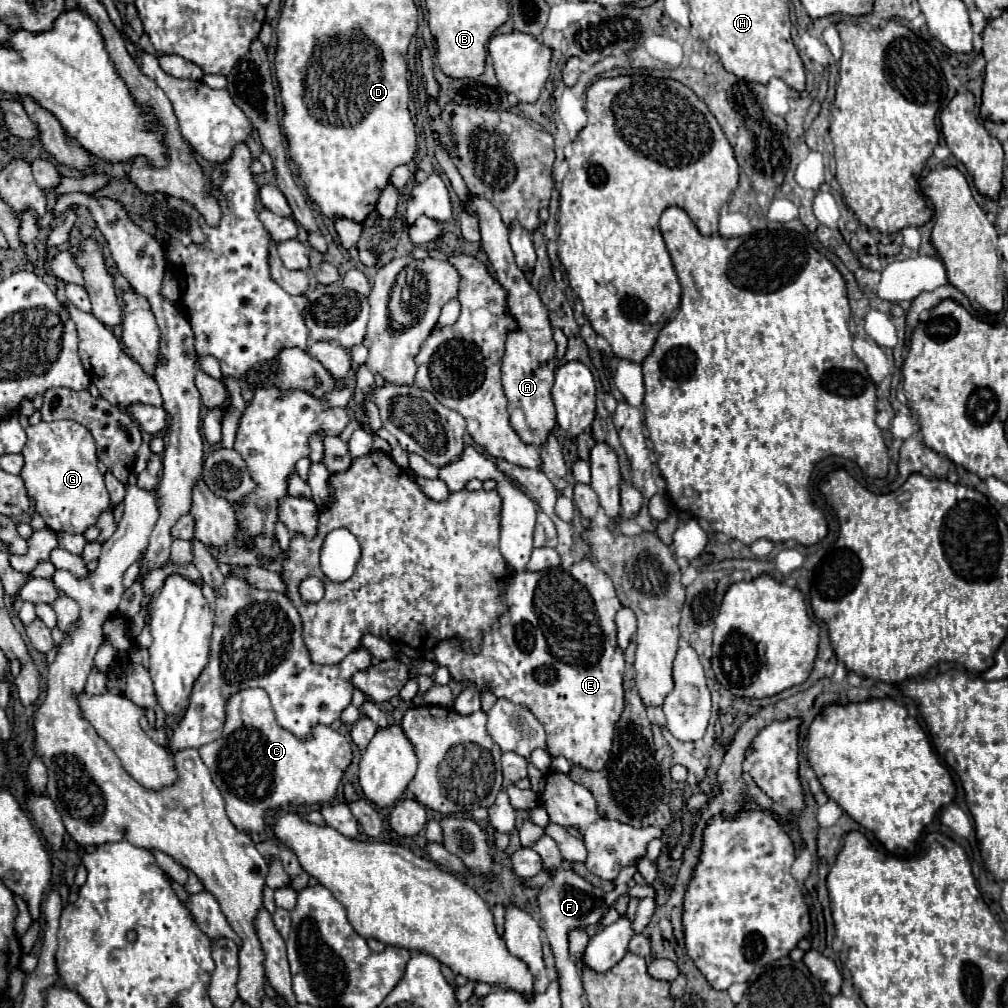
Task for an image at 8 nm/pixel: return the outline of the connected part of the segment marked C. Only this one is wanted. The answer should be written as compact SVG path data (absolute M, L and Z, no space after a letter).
M245 688L235 692L227 700L225 712L227 720L221 738L201 746L199 754L205 766L211 770L215 786L221 790L225 798L229 820L239 830L263 832L265 828L263 814L267 808L279 808L287 804L319 804L319 802L325 804L335 796L341 776L345 768L351 764L351 742L345 736L331 730L329 726L315 724L311 728L311 738L299 740L295 734L277 724L269 696L261 688Z

